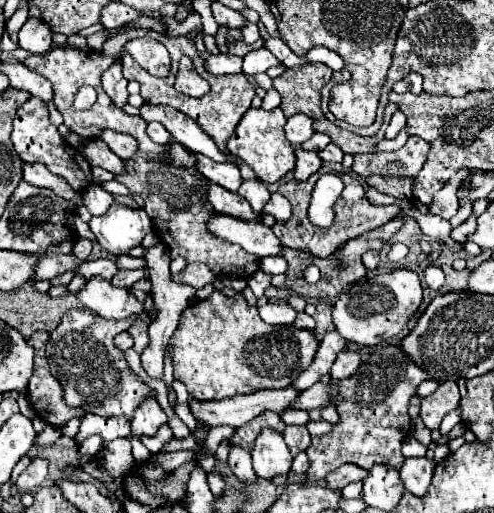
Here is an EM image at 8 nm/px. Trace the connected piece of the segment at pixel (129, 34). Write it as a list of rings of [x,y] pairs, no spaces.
[[[139,28],[125,30],[123,34],[113,36],[111,40],[107,40],[107,42],[105,42],[103,52],[105,52],[105,54],[111,54],[111,56],[115,56],[115,54],[123,54],[123,44],[125,44],[125,42],[129,42],[131,38],[137,38],[137,36],[143,36],[143,34],[145,34],[145,30],[139,30]]]

